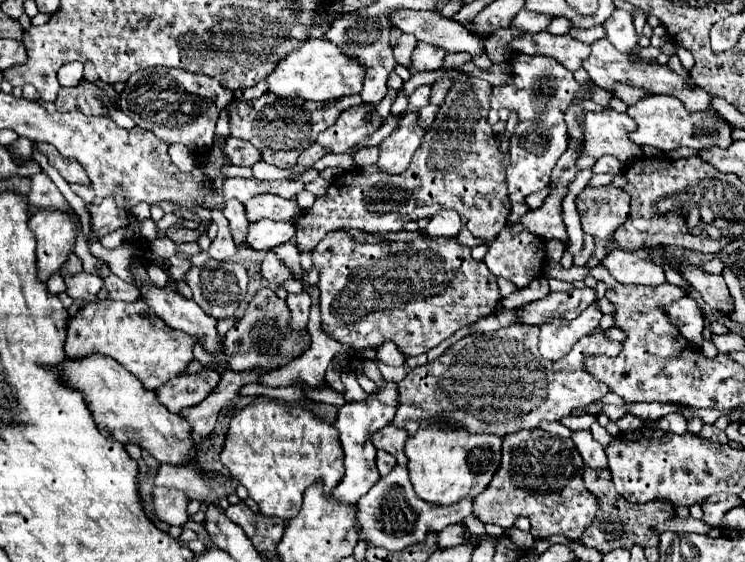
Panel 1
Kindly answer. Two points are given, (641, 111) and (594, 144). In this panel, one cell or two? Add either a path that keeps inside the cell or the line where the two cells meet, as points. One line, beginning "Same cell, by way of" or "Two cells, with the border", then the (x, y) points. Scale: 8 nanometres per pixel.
Two cells, with the border (626, 112), (637, 124), (636, 130), (629, 135), (630, 140), (633, 140), (634, 144), (640, 145), (642, 148)

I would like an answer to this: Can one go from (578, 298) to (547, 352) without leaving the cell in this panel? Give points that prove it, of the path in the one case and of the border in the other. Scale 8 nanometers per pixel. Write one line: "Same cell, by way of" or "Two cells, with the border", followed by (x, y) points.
Two cells, with the border (539, 328), (553, 319), (566, 319), (567, 321), (577, 319), (587, 307), (591, 306), (591, 303), (596, 301)

